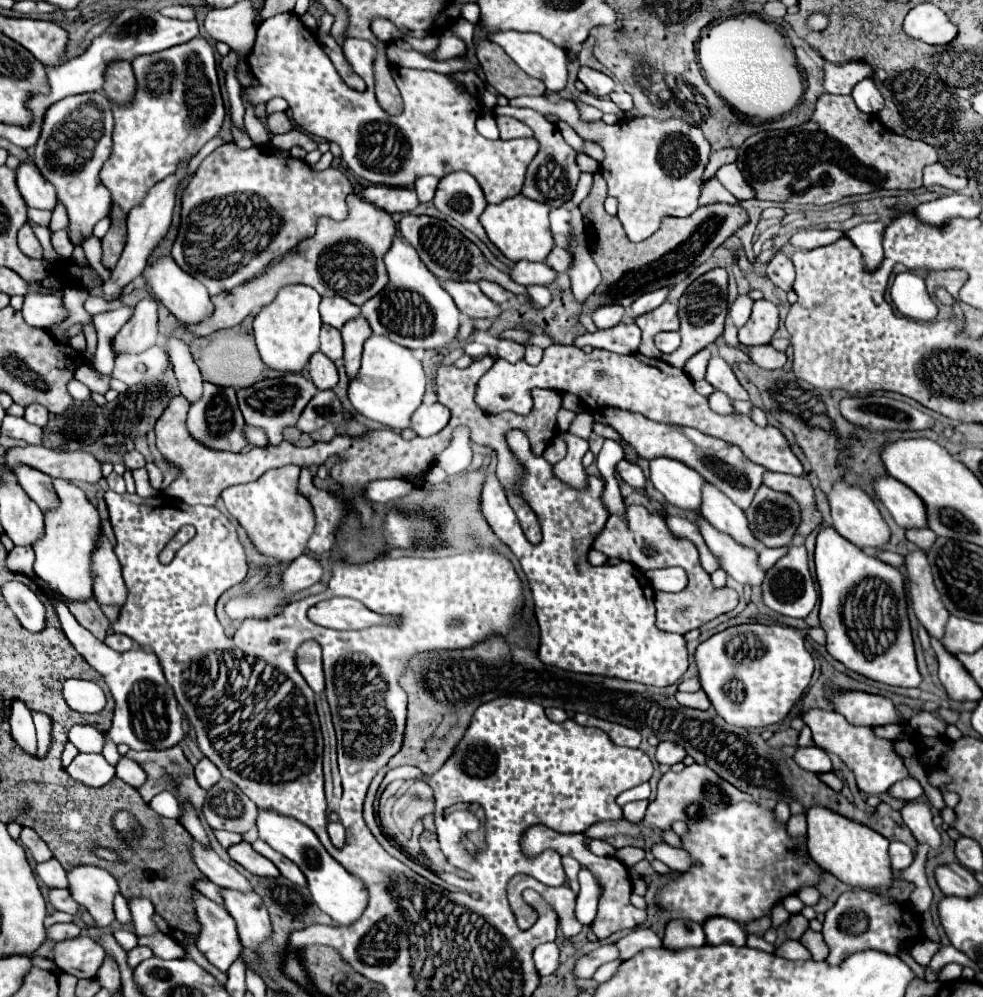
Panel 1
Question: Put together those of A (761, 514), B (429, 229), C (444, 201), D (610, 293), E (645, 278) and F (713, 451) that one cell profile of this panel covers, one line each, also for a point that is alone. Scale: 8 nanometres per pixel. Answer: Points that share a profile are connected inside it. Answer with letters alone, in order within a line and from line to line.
A
B
C
D E
F

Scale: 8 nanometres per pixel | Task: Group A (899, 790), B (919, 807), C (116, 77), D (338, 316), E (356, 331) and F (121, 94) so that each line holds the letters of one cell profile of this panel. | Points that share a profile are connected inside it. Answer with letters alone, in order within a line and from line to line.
A
B
C F
D
E

